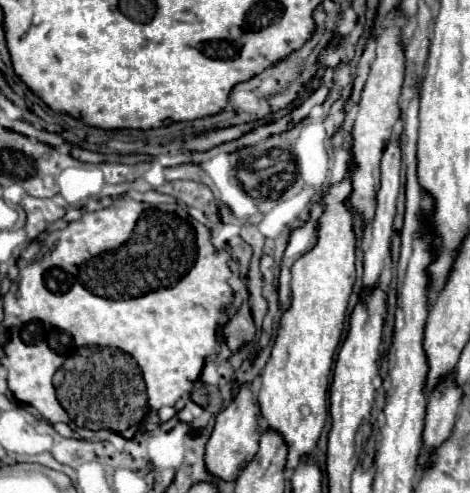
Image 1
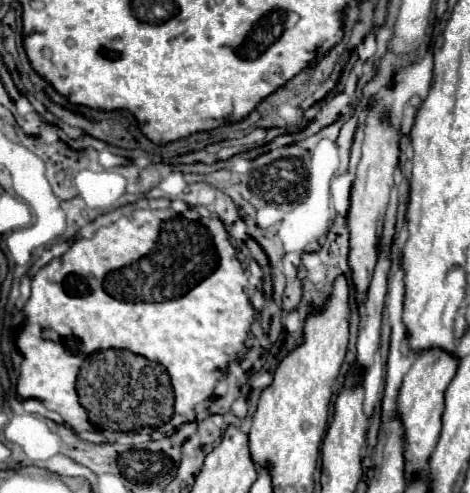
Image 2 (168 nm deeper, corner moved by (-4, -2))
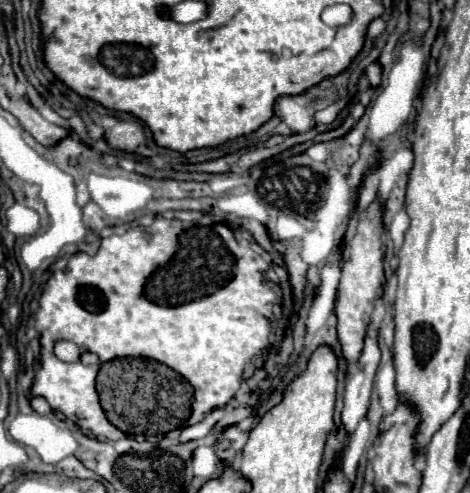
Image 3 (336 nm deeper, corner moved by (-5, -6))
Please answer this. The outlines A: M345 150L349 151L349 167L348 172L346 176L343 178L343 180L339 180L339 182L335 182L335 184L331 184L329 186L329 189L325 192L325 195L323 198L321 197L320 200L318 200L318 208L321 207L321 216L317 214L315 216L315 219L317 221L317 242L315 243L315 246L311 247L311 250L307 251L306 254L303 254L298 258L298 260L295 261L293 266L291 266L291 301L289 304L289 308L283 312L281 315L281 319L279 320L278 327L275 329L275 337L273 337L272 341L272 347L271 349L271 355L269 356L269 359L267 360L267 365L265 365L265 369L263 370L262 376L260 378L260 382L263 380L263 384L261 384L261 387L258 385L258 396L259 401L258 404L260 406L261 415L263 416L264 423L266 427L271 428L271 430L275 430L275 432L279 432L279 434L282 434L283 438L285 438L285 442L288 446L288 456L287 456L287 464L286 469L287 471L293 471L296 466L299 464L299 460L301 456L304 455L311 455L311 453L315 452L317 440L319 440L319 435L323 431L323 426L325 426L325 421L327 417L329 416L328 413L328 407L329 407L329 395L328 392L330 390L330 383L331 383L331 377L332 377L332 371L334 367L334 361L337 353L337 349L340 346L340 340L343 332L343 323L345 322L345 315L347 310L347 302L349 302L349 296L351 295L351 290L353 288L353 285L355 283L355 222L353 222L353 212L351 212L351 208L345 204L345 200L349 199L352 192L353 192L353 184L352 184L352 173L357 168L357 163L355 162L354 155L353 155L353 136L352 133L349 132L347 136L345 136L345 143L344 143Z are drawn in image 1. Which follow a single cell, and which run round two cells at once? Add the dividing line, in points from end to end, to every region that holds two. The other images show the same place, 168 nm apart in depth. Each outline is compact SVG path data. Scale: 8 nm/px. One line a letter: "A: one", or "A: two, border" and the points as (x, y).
A: one

